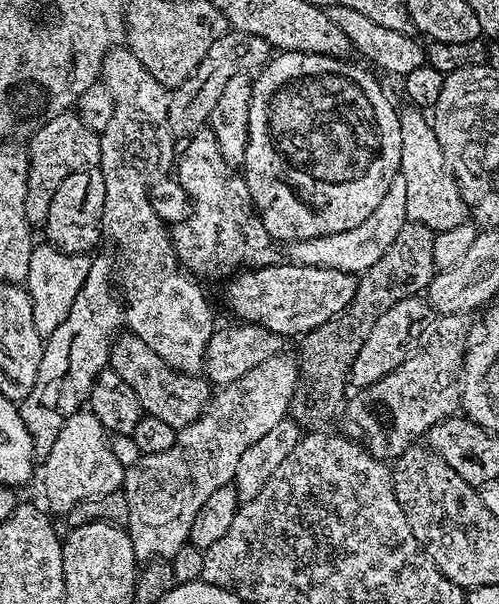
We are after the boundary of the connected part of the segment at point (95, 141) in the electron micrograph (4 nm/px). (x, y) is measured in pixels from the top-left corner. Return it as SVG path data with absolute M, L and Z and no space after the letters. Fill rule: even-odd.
M67 111L55 113L49 118L47 125L42 125L34 133L34 138L28 144L28 156L30 158L30 170L28 171L28 195L26 196L26 218L30 220L31 226L45 226L46 216L49 214L49 207L52 204L52 197L55 195L60 183L64 182L66 176L84 171L86 168L99 168L102 163L100 155L100 136L90 130L82 120L78 118L77 112Z

